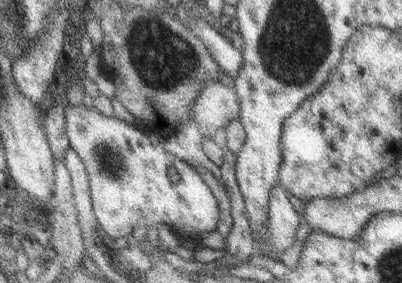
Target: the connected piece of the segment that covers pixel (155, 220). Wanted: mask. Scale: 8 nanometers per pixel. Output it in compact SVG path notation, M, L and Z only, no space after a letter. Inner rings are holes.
M67 99L61 100L64 104L65 123L64 134L71 148L83 162L87 181L89 182L90 202L93 215L110 240L125 240L132 235L134 226L160 229L169 226L172 230L177 228L184 232L184 237L194 241L197 246L198 239L204 232L215 230L218 220L218 206L216 199L206 184L196 173L196 169L185 163L173 154L167 153L161 142L151 144L146 133L134 125L128 125L120 119L104 116L97 113L92 107L82 103L72 106Z

